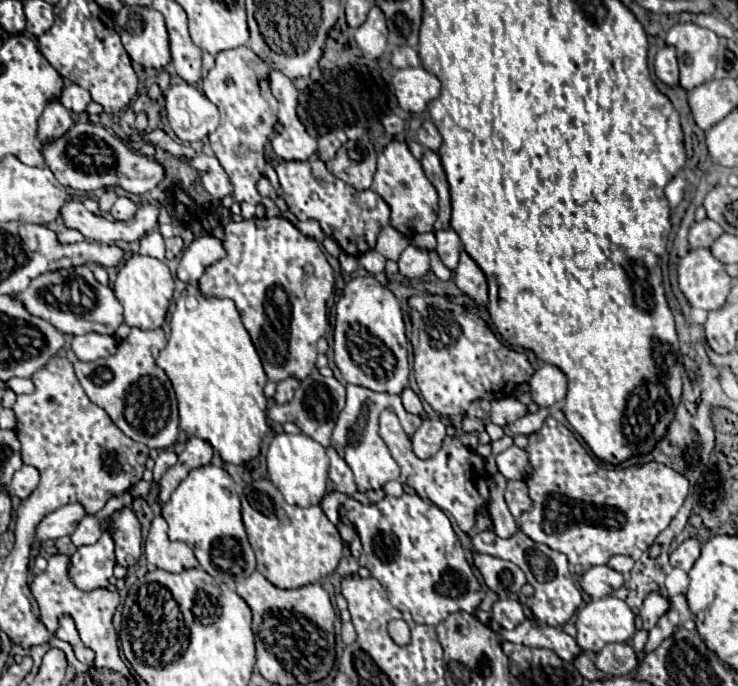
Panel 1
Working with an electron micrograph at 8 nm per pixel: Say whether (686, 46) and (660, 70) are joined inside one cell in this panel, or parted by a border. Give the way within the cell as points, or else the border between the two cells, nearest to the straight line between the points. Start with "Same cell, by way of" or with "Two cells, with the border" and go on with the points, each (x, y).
Two cells, with the border (666, 45), (671, 45), (672, 47), (676, 48), (676, 57), (678, 58), (679, 67), (678, 85)

